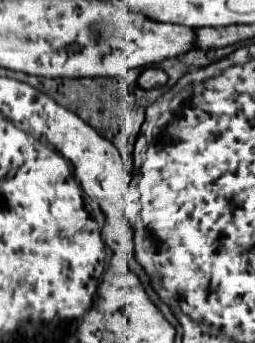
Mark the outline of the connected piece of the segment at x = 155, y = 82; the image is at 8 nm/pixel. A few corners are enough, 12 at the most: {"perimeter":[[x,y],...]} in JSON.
{"perimeter":[[148,68],[138,78],[138,86],[152,90],[166,84],[166,72]]}

